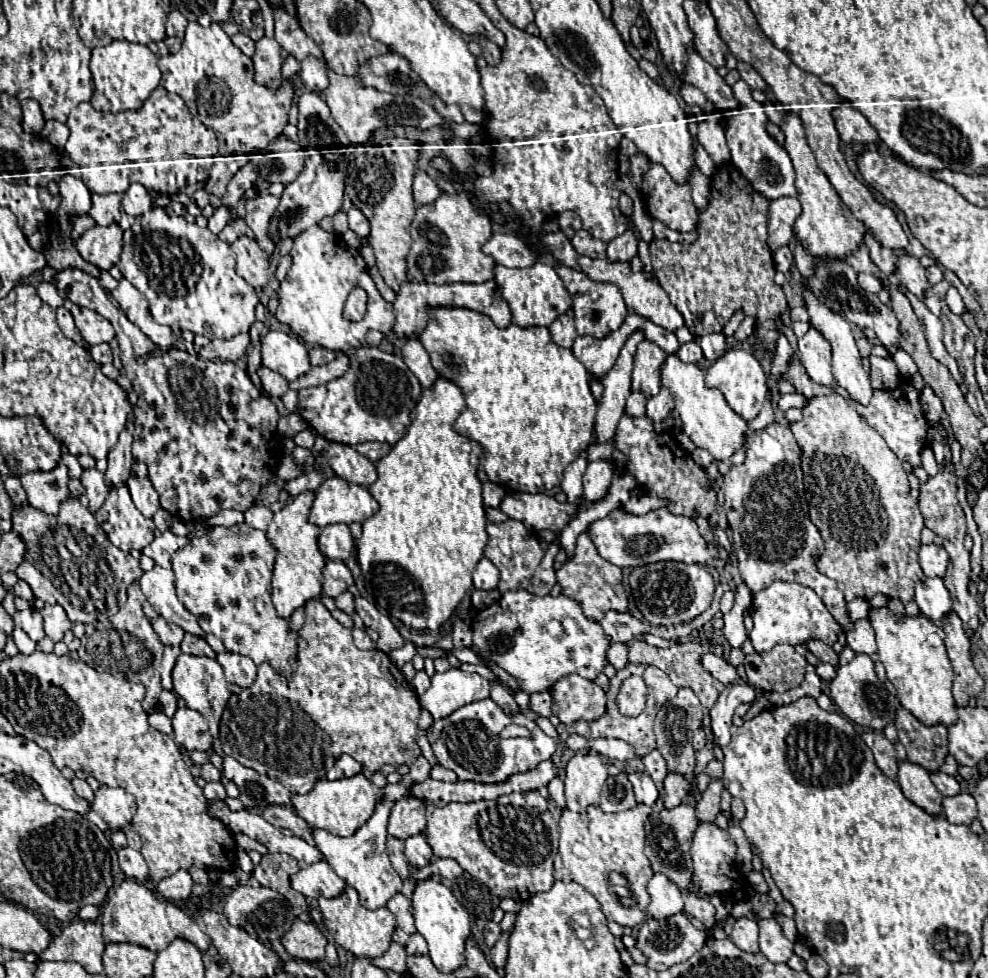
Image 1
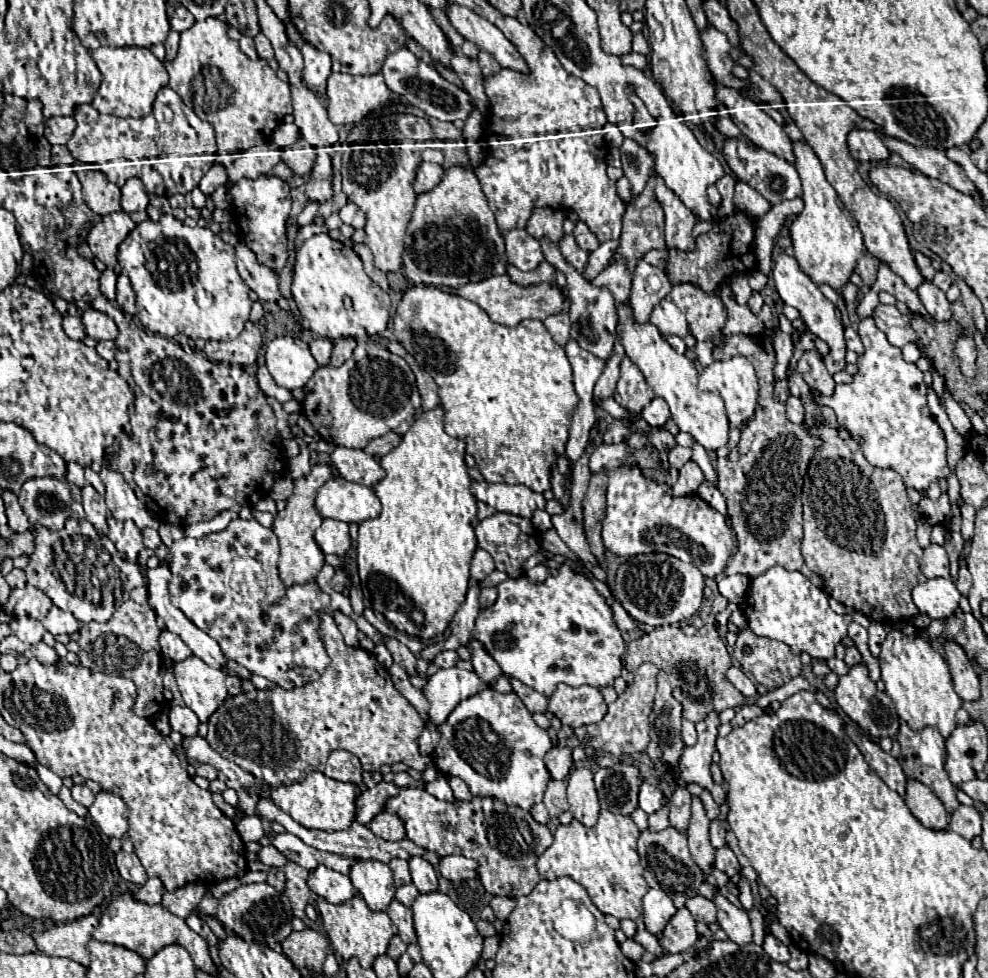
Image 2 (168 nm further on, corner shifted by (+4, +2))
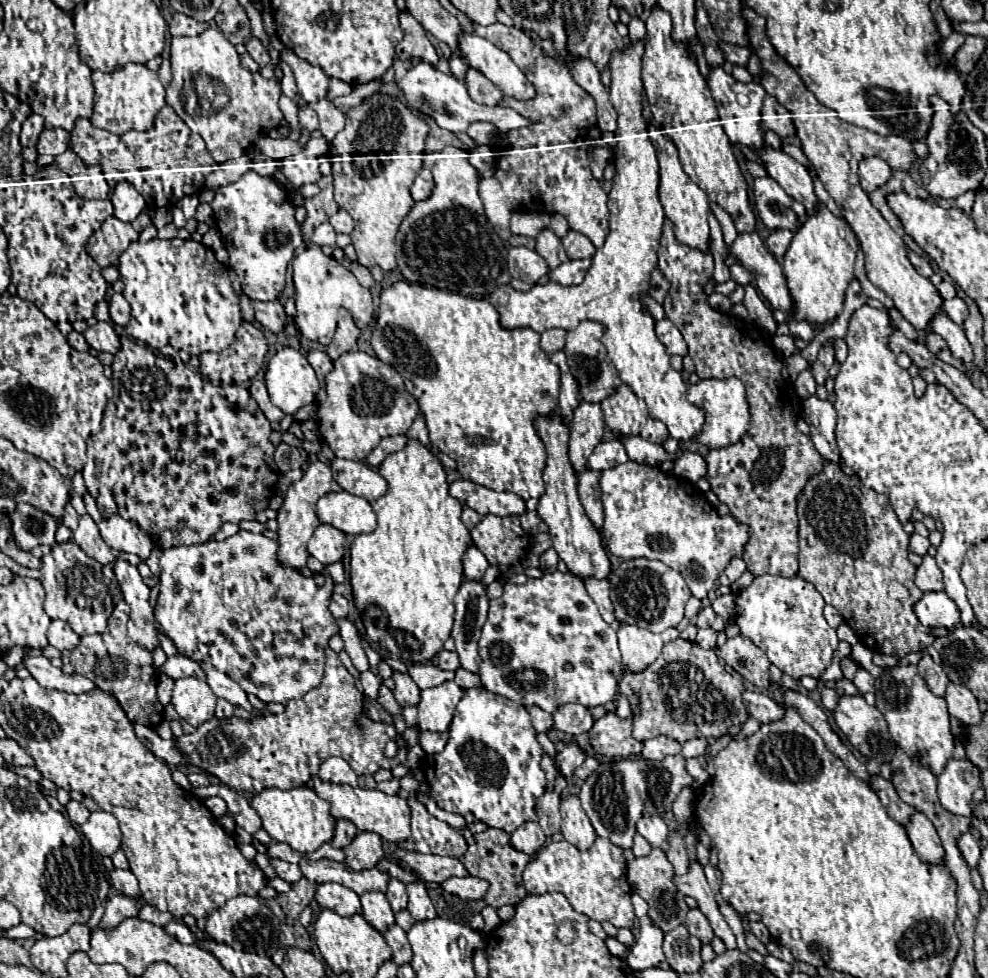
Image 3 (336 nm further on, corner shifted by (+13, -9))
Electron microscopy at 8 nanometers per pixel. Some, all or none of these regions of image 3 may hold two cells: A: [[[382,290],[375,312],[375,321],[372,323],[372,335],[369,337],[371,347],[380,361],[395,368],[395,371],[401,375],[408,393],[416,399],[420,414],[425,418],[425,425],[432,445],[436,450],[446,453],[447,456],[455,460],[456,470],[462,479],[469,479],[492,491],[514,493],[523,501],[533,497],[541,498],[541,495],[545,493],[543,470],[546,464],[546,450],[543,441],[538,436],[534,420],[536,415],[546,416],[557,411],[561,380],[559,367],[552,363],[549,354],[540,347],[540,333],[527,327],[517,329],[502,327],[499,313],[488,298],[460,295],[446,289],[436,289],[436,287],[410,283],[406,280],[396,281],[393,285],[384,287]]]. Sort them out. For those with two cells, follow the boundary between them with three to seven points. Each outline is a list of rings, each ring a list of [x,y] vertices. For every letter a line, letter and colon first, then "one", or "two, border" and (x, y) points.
A: one

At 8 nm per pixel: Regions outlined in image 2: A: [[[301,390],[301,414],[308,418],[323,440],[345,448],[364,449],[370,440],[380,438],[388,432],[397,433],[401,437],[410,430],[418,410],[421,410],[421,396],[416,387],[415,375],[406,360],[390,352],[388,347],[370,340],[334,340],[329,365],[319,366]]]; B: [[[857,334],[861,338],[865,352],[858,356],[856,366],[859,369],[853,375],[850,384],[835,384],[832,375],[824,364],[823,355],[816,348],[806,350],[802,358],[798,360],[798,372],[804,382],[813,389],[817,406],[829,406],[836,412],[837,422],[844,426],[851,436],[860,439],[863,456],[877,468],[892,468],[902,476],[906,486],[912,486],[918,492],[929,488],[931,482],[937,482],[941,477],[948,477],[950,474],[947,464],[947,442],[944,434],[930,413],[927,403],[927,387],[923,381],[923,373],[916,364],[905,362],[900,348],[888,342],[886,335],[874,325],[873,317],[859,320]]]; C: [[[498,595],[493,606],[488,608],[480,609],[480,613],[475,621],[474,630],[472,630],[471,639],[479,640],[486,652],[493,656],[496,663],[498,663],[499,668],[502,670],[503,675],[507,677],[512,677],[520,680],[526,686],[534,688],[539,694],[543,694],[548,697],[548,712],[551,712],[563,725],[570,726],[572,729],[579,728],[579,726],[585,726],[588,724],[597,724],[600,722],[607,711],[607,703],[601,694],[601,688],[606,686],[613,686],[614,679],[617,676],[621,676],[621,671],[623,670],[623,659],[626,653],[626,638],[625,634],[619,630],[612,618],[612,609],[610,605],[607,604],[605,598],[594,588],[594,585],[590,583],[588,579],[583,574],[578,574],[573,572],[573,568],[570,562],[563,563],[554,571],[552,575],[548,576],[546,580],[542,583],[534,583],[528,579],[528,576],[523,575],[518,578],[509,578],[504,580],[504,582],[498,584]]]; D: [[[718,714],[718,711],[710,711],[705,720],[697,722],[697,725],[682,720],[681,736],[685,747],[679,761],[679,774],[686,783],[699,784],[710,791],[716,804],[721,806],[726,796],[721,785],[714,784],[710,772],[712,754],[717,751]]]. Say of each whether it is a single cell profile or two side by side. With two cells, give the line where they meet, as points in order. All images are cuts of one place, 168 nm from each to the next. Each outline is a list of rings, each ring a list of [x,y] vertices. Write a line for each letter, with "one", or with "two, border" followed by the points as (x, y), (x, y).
A: two, border (357, 341), (348, 359), (337, 366), (329, 365)
B: two, border (835, 384), (830, 394), (824, 394), (818, 389), (813, 389)
C: two, border (600, 689), (593, 685), (574, 686), (561, 682), (549, 697)
D: two, border (696, 725), (697, 737), (695, 743), (685, 747)

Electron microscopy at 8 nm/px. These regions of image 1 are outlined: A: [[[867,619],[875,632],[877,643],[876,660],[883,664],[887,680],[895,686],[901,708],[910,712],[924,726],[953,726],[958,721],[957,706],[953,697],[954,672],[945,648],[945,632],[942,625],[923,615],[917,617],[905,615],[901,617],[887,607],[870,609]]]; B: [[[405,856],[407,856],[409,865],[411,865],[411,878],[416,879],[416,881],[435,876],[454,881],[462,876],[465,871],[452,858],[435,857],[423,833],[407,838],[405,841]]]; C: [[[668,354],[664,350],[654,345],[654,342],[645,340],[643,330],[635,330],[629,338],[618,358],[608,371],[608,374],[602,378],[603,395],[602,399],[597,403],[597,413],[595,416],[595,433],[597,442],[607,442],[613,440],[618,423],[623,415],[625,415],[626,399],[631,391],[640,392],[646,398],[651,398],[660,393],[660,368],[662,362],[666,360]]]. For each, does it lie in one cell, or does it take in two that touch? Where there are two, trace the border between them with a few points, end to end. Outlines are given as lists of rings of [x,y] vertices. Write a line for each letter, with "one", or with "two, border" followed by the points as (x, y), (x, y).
A: one
B: two, border (435, 857), (423, 867), (411, 867)
C: two, border (644, 340), (635, 348), (632, 354), (630, 367), (631, 390)

